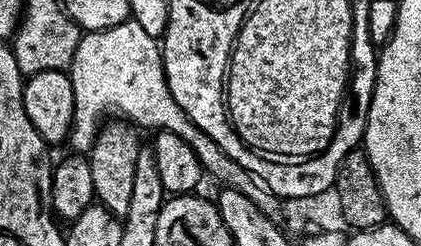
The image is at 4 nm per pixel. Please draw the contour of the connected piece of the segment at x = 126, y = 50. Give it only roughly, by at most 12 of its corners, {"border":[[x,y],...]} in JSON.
{"border":[[135,20],[84,33],[72,151],[88,153],[110,109],[177,134],[210,179],[270,220],[273,195],[174,101],[162,47]]}

